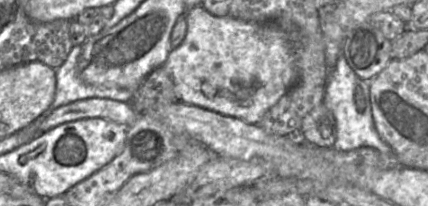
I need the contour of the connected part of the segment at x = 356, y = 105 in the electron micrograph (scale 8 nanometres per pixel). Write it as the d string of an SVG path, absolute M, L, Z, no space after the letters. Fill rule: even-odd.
M341 54L335 67L329 71L324 91L324 104L336 122L334 147L351 151L360 147L371 147L384 154L392 154L391 147L379 136L372 117L369 82L359 78Z

